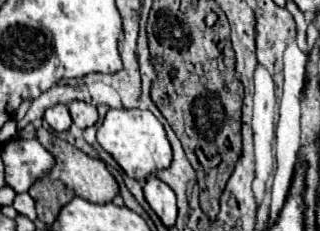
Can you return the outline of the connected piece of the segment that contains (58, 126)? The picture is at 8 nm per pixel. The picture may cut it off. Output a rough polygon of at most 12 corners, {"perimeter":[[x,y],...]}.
{"perimeter":[[65,104],[47,108],[45,122],[57,130],[73,124]]}

